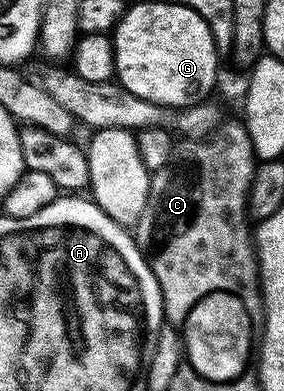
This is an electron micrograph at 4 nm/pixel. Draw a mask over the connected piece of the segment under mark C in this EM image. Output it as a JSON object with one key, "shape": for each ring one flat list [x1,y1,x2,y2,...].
{"shape":[[242,122,225,127,210,141,191,141,199,143,191,143,180,151,178,148,173,162,152,178,147,204,139,222,133,227,133,238,138,243,141,254,147,258,147,264,161,289,163,314,166,322,171,325,180,323,191,303,199,303,199,299,217,291,221,293,221,305,227,303,223,301,223,295,225,299,229,295,239,303,239,307,243,307,243,311,251,315,265,315,257,244,253,238,247,208,257,156]]}

